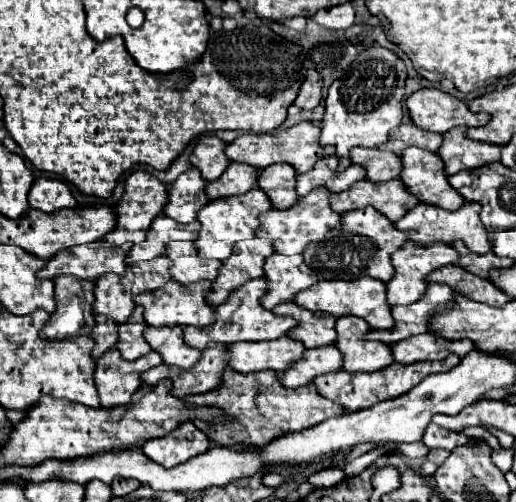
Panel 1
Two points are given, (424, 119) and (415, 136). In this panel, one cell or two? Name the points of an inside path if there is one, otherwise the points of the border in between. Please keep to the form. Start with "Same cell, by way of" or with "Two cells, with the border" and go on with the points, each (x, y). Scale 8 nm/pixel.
Two cells, with the border (413, 123), (413, 125), (416, 125), (417, 127), (419, 127), (419, 129), (424, 129), (425, 131), (430, 131), (431, 133), (442, 134)

